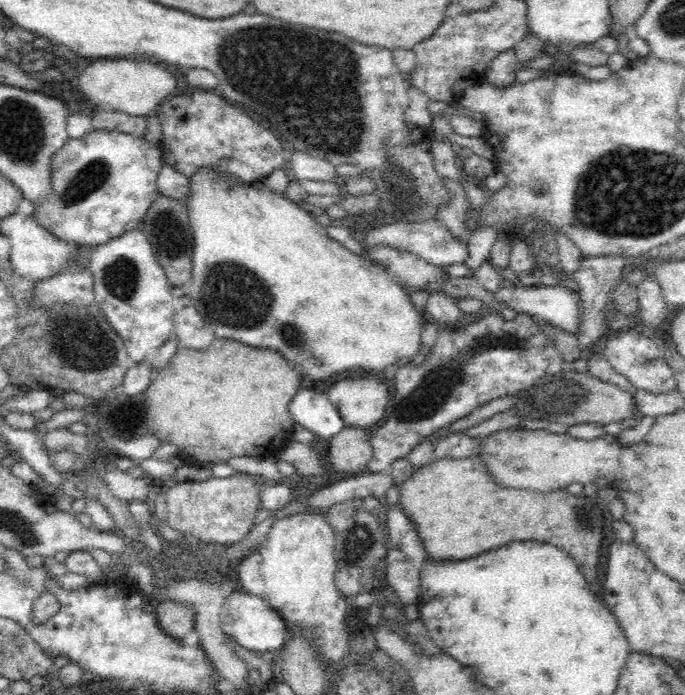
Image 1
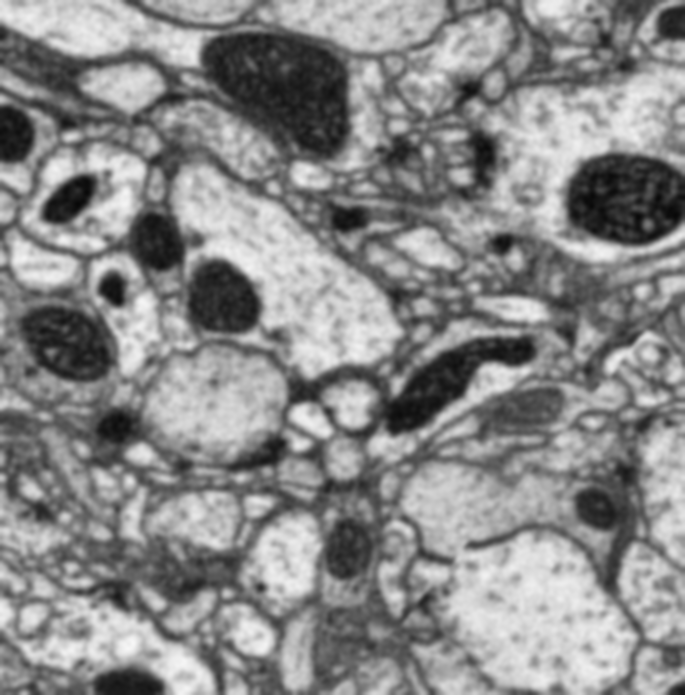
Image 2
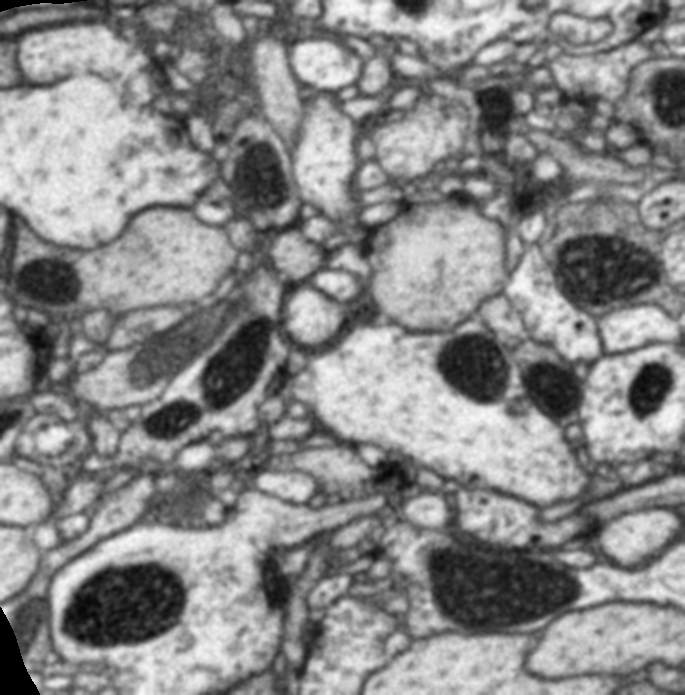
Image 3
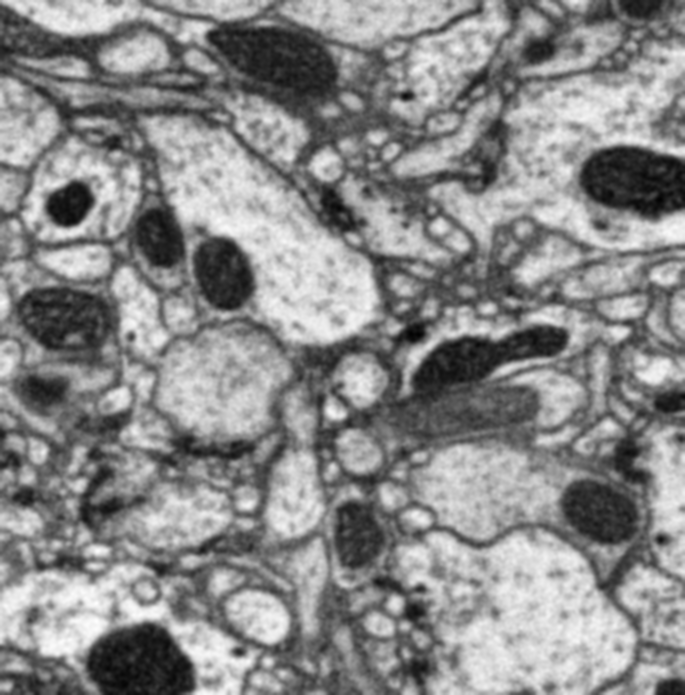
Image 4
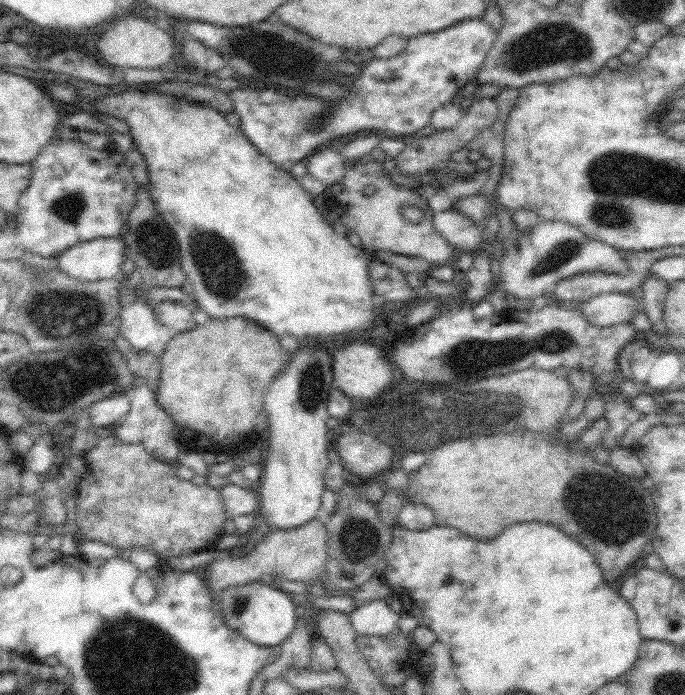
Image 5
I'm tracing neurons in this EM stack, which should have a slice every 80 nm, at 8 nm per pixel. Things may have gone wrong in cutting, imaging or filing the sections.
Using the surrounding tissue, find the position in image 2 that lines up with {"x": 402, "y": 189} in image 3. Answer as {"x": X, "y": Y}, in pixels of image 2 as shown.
{"x": 222, "y": 483}

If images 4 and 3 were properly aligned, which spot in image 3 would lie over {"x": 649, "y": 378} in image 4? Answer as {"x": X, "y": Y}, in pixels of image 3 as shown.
{"x": 46, "y": 429}

